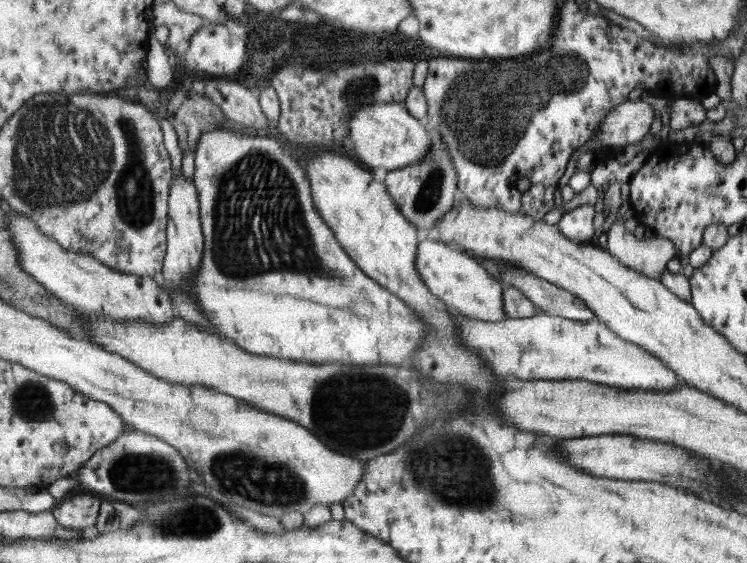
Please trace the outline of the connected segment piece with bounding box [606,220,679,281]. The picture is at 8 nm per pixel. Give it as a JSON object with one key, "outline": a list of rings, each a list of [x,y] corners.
{"outline":[[[615,220],[606,236],[611,256],[623,265],[659,281],[666,264],[679,252],[676,245],[663,236],[643,235],[640,239],[640,236],[626,230],[624,221]]]}

